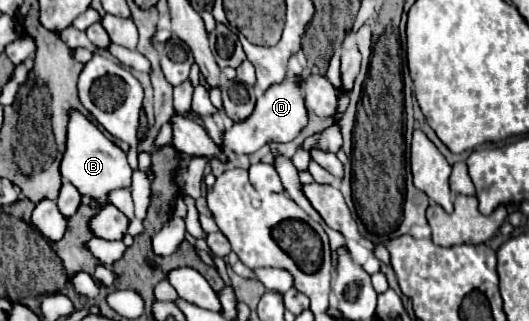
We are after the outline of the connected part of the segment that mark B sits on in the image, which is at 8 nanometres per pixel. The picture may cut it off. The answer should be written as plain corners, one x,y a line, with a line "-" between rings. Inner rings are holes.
71,112
69,116
69,132
67,132
67,150
61,160
61,176
69,180
77,190
87,198
93,196
99,200
99,204
107,202
107,194
117,188
129,188
131,186
131,166
127,155
117,144
113,144
103,132
87,120
79,112

